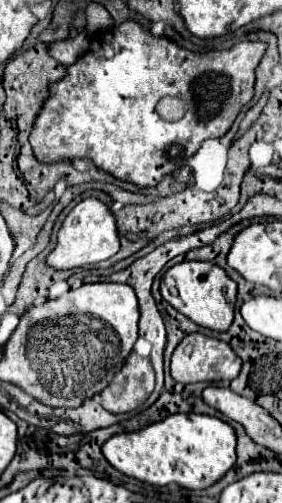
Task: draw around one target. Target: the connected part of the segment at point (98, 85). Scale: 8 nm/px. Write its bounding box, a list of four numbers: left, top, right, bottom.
[30,19,266,187]

